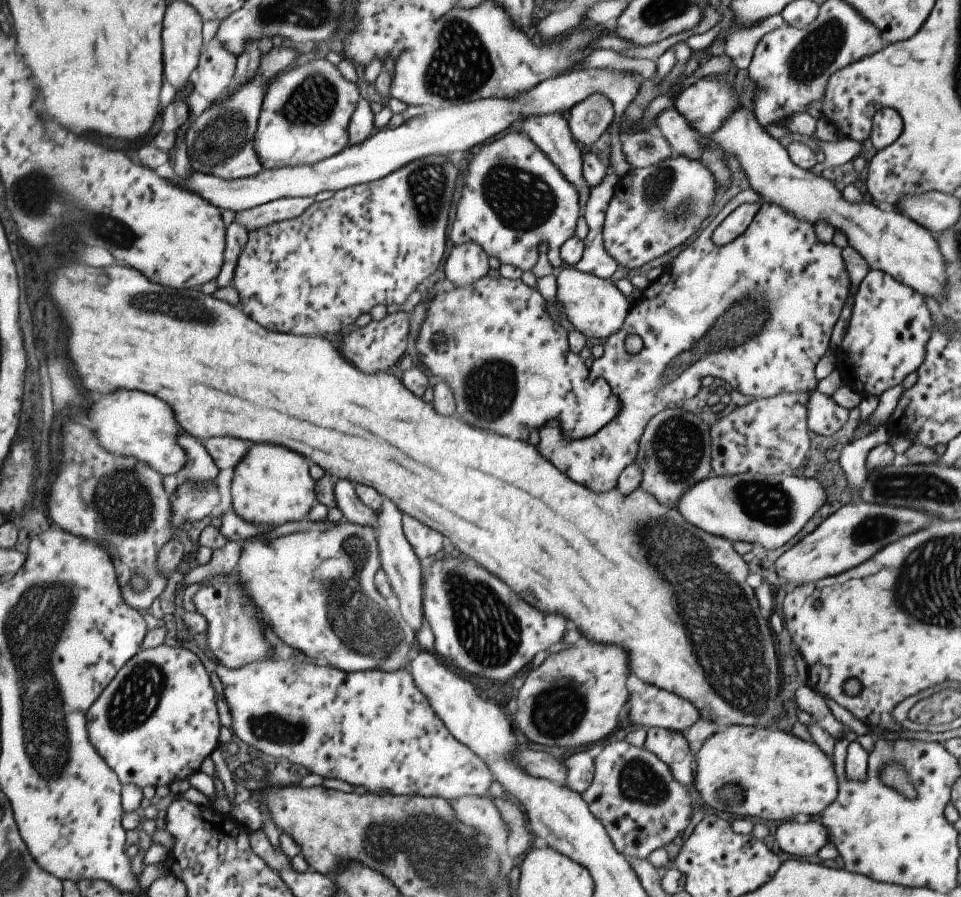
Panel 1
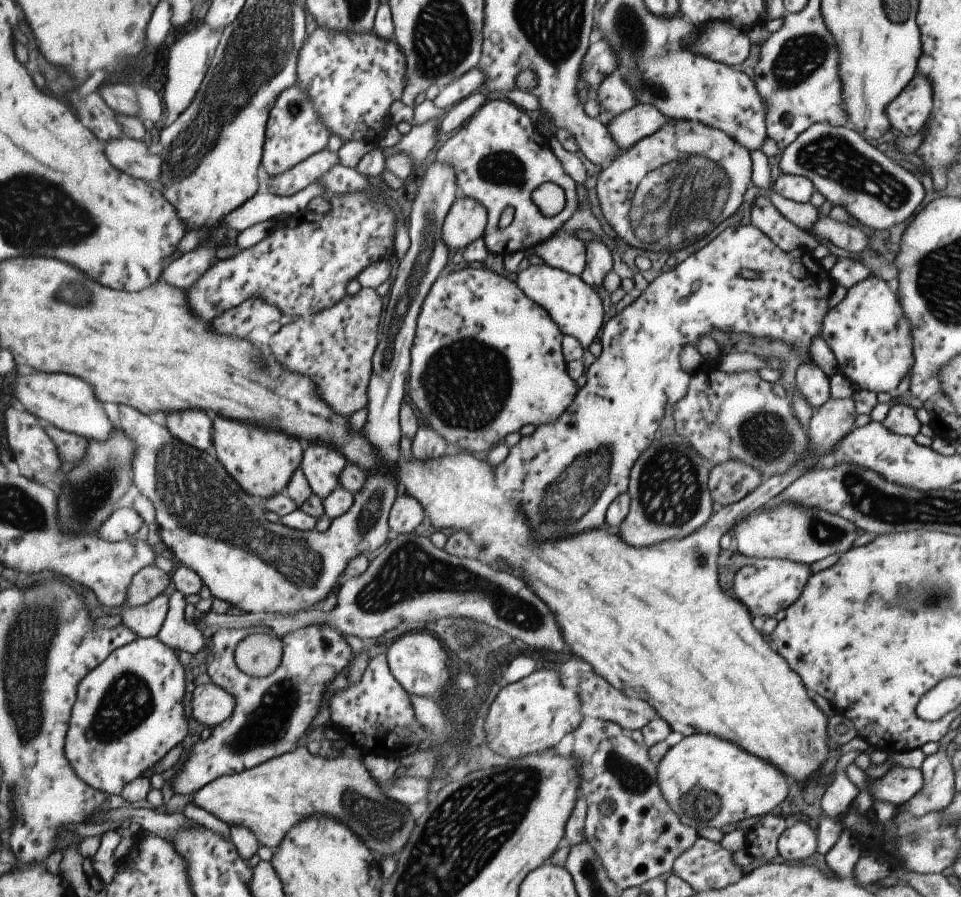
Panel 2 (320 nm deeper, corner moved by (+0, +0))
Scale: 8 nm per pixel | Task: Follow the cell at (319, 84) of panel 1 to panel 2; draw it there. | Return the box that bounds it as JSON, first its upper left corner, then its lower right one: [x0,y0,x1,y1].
[260,84,329,177]

